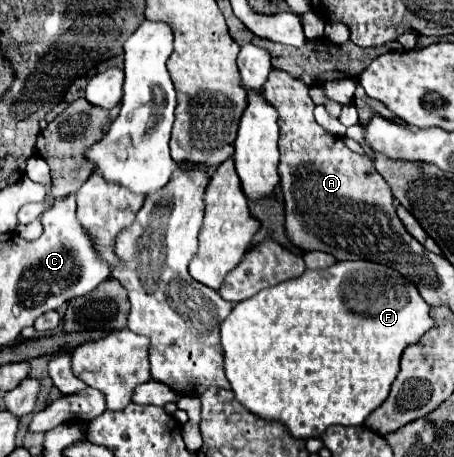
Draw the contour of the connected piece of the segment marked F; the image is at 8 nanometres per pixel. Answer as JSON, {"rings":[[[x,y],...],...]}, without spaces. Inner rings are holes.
{"rings":[[[343,260],[331,268],[305,270],[299,278],[235,304],[221,324],[221,344],[231,388],[247,410],[265,420],[283,422],[295,438],[317,438],[333,424],[361,426],[387,398],[403,350],[435,326],[416,286],[395,268],[369,260]]]}

